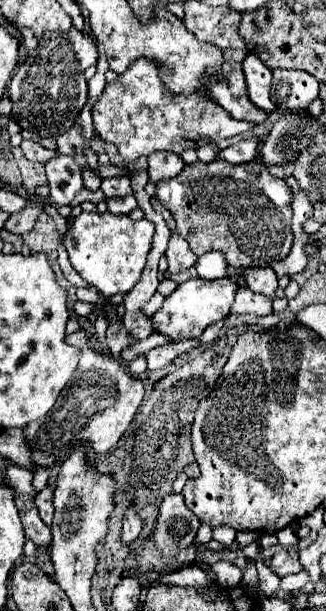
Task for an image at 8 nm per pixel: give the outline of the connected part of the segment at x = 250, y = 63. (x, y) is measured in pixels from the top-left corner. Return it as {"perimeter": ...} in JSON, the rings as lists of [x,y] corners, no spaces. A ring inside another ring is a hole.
{"perimeter":[[[247,54],[243,60],[243,72],[249,88],[249,98],[255,106],[263,108],[265,112],[273,112],[275,104],[269,98],[271,88],[271,70],[259,60],[259,56]]]}

